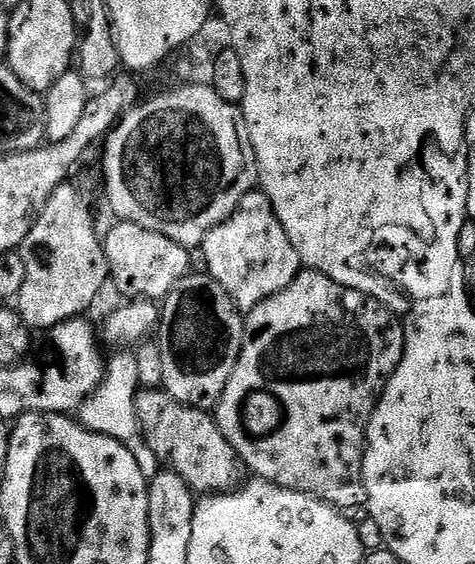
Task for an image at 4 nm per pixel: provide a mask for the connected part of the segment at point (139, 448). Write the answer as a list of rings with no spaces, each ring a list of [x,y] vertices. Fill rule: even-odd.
[[[126,348],[108,362],[106,377],[92,392],[92,396],[78,411],[76,417],[83,426],[94,430],[97,434],[107,434],[110,438],[116,439],[124,444],[136,456],[136,464],[140,464],[140,472],[144,472],[146,479],[151,479],[160,473],[160,463],[156,452],[148,448],[148,444],[142,435],[140,420],[136,416],[136,396],[139,392],[138,369],[136,368],[136,353],[133,349]]]

